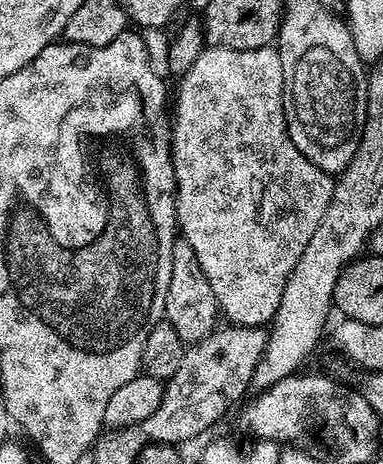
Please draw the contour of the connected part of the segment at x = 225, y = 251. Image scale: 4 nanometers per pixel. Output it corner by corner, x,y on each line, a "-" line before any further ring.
208,46
191,68
182,74
183,81
179,85
179,97
173,101
173,158
175,160
175,217
182,238
189,241
193,253
197,253
197,261
201,261
201,269
213,289
213,297
219,303
220,312
228,315
232,324
240,327
263,327
275,318
281,305
281,297
289,277
301,257
307,252
309,241
313,241
313,233
317,233
317,225
325,217
335,192
335,179
328,172
320,169
309,157
305,157
291,140
287,131
289,122
285,110
285,64
283,56
274,46
261,49
225,49

